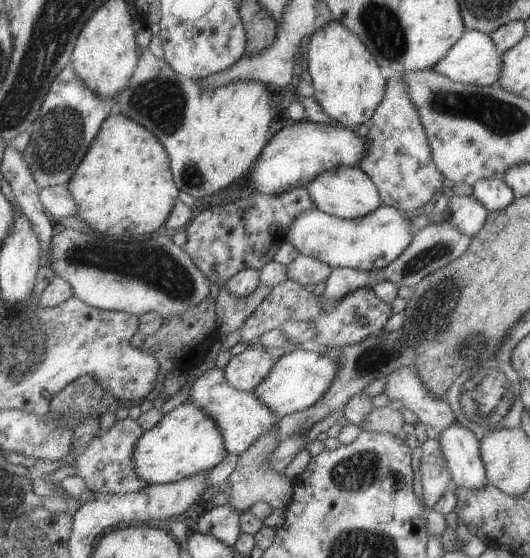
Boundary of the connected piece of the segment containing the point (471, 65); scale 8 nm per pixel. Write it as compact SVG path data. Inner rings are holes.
M466 30L450 47L446 55L437 61L430 69L437 74L446 76L455 82L489 86L497 83L500 73L500 51L492 43L489 35L476 30Z

